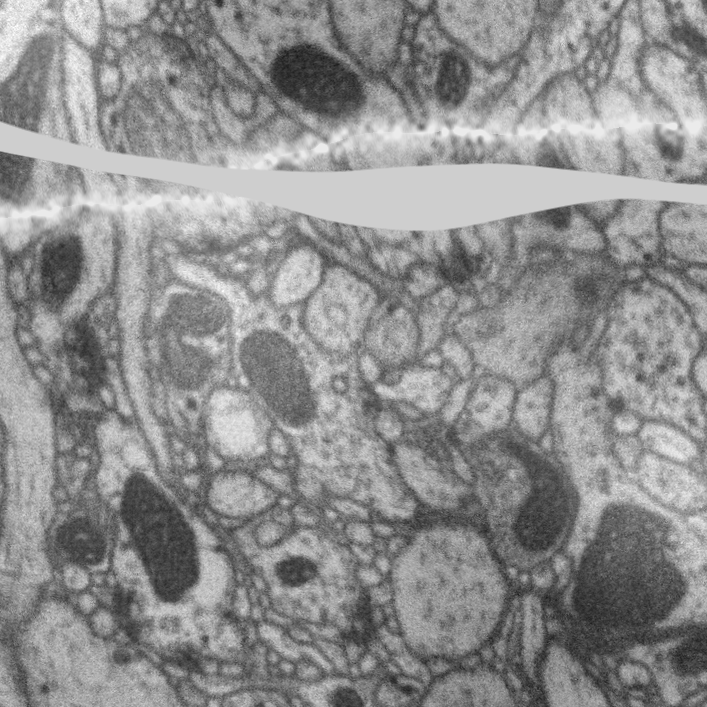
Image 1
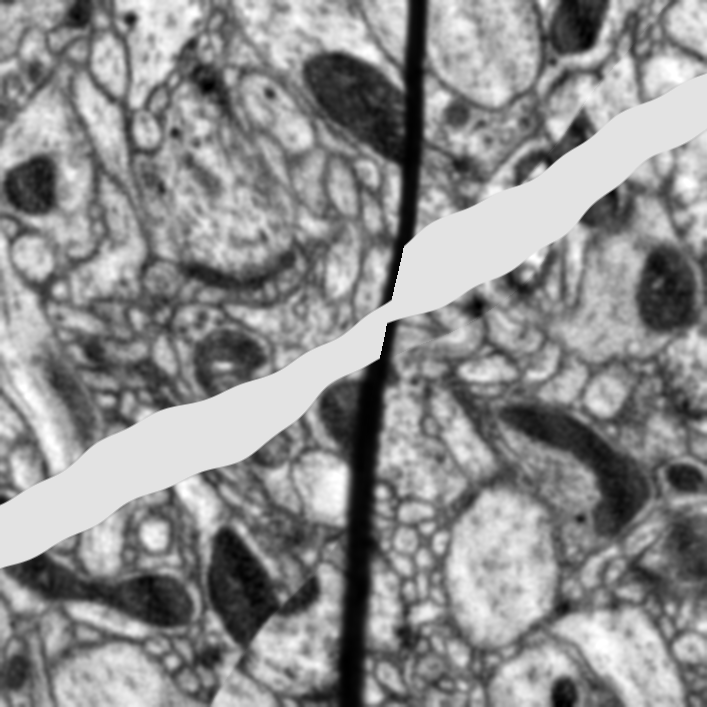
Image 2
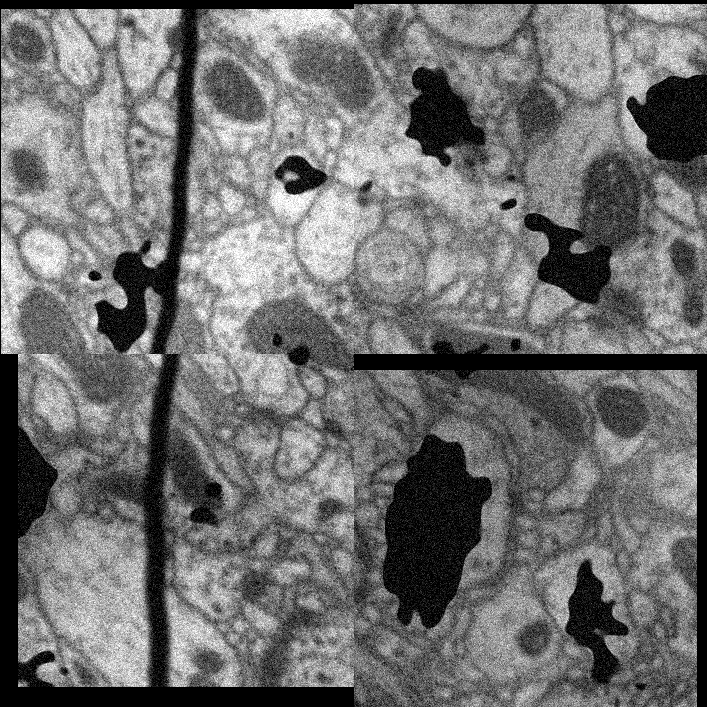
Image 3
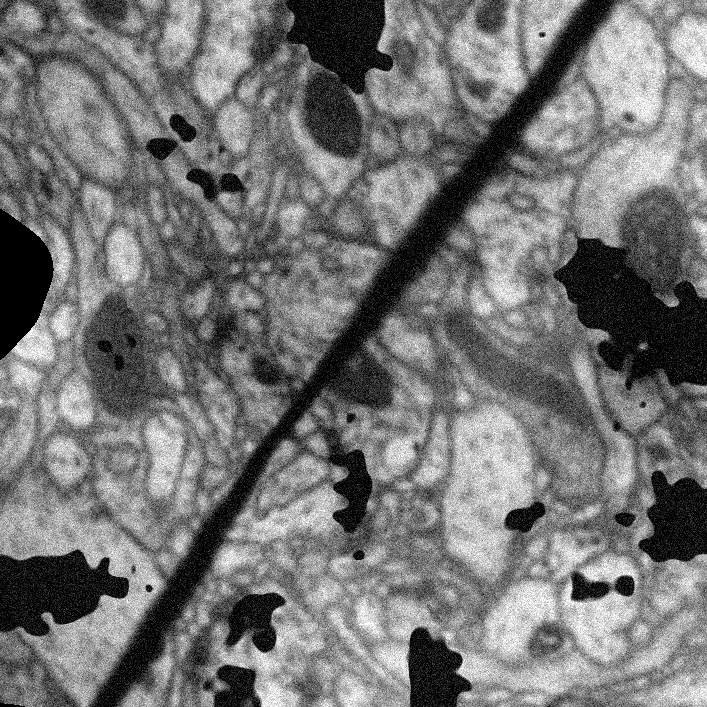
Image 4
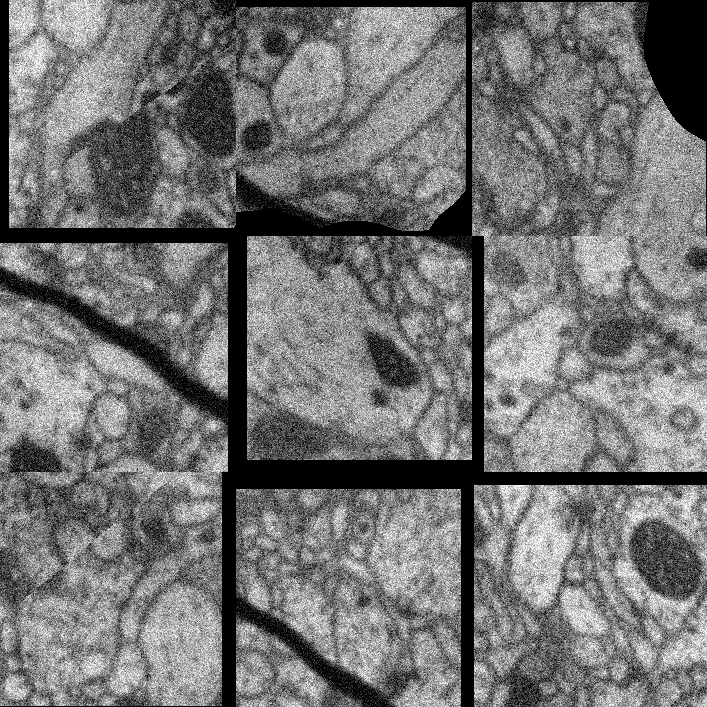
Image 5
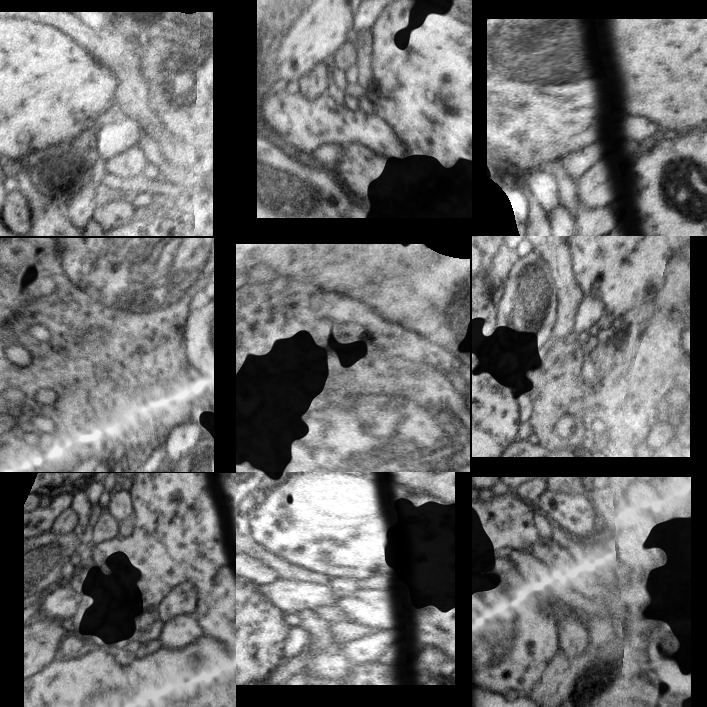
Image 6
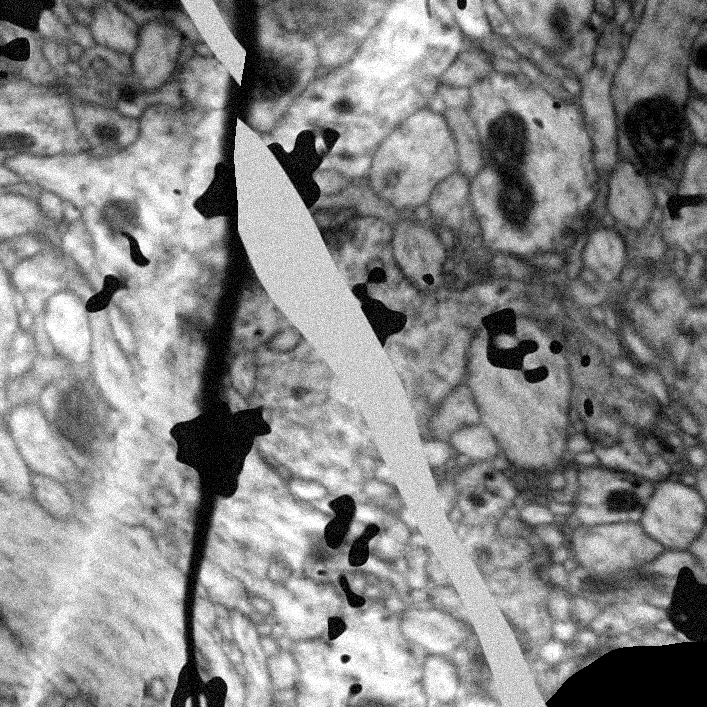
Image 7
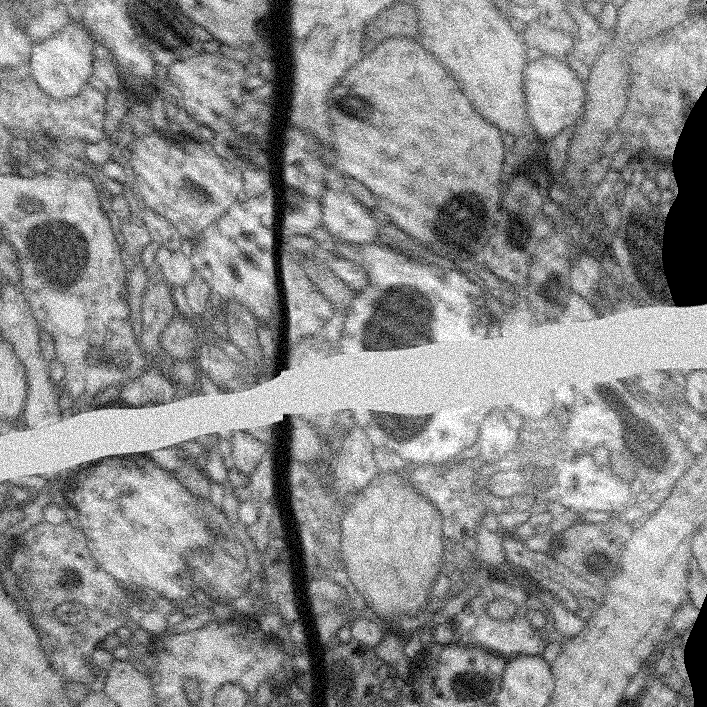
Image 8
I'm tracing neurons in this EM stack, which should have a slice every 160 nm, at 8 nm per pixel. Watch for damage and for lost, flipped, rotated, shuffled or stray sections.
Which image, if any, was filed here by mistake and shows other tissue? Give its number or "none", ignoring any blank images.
6

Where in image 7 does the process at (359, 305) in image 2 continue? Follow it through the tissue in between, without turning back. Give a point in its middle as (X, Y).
(415, 158)

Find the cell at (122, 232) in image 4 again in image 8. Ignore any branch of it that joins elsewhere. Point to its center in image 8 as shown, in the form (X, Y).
(4, 383)

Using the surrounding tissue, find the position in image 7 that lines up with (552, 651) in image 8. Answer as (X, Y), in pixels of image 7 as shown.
(698, 476)

